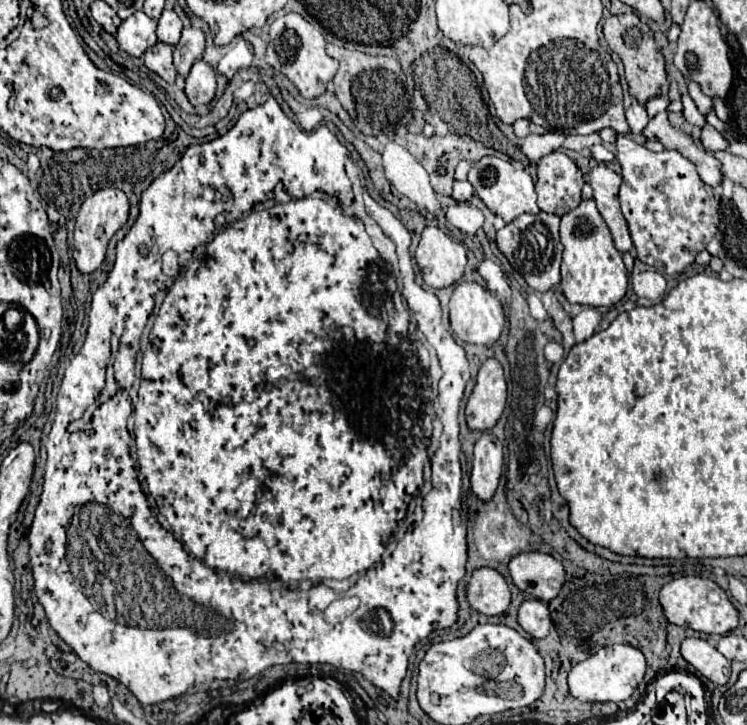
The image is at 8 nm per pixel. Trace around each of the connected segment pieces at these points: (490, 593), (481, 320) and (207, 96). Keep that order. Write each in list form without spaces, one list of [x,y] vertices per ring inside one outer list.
[[[478,568],[466,582],[466,600],[480,614],[500,616],[510,606],[510,590],[502,574],[492,568]]]
[[[460,282],[456,286],[456,290],[450,298],[450,326],[460,340],[464,340],[468,344],[490,346],[500,338],[504,324],[506,324],[504,308],[492,292],[488,292],[484,286],[476,284],[476,282]]]
[[[198,60],[186,78],[184,92],[192,106],[210,104],[210,100],[214,98],[214,92],[216,92],[214,68],[210,64],[206,64],[204,60]]]

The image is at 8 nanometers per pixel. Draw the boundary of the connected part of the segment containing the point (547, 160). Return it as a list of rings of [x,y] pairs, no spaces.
[[[554,150],[540,158],[536,168],[538,208],[556,216],[574,210],[582,200],[580,192],[584,186],[584,176],[578,166],[564,152]]]

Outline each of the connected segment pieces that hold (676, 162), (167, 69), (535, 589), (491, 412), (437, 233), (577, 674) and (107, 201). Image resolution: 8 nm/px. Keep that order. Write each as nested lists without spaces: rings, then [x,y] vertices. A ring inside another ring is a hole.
[[[616,134],[616,158],[622,166],[620,204],[638,260],[672,276],[694,262],[698,252],[719,232],[721,215],[712,206],[696,166],[676,150],[652,152],[624,134]]]
[[[156,42],[152,48],[148,48],[142,56],[144,66],[152,72],[156,72],[162,80],[166,80],[168,84],[174,84],[176,80],[176,70],[172,64],[172,46]]]
[[[542,552],[516,554],[508,564],[512,582],[526,594],[538,600],[552,600],[564,584],[564,566]]]
[[[488,358],[476,378],[476,386],[466,402],[466,424],[470,430],[486,432],[502,416],[506,406],[506,380],[502,364]]]
[[[426,226],[416,248],[416,264],[430,288],[446,288],[458,282],[466,268],[466,248],[436,226]]]
[[[614,644],[600,648],[596,654],[578,662],[568,674],[570,694],[580,702],[620,702],[628,700],[646,672],[644,654],[630,644]]]
[[[102,188],[94,192],[90,198],[86,198],[78,210],[76,218],[76,230],[74,230],[74,262],[80,274],[92,274],[100,268],[104,262],[108,240],[114,236],[116,230],[120,230],[128,220],[128,198],[118,188]]]

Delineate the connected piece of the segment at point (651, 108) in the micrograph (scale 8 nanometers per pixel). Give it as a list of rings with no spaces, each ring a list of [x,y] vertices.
[[[656,96],[656,98],[652,98],[652,100],[648,100],[646,102],[646,112],[648,112],[648,118],[654,118],[656,114],[660,114],[660,112],[664,112],[666,108],[668,108],[668,98],[662,98],[662,96]]]

